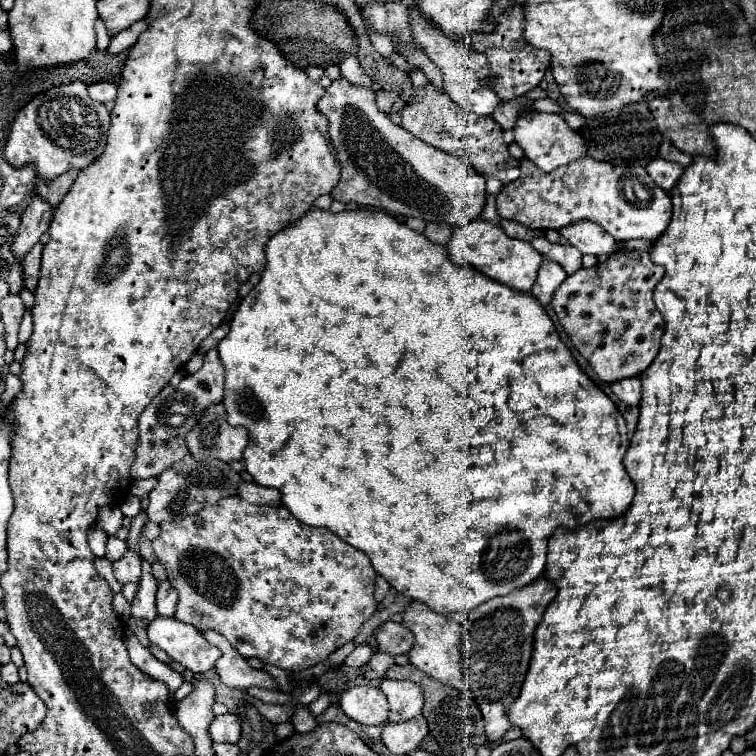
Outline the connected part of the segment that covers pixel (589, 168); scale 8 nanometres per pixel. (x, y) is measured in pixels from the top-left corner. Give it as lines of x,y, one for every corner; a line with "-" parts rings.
589,156
559,166
553,172
533,170
527,178
517,178
515,182
505,184
495,200
501,218
515,220
527,228
563,230
573,222
589,220
603,226
617,242
633,238
653,242
671,220
671,198
665,190
653,184
645,168
635,164
617,166

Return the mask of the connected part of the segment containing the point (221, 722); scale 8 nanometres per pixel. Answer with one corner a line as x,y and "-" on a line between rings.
221,714
209,726
209,736
213,742
237,742
241,736
241,722
235,714

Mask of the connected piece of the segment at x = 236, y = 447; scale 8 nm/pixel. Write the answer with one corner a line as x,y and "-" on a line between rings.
223,404
207,408
199,424
187,434
187,448
195,460
205,458
217,458
223,462
241,460
245,446
247,430
227,424

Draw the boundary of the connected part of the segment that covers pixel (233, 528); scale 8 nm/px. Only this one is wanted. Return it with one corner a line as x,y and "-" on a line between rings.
239,496
221,498
217,504
203,508
201,512
197,512
193,516
185,516
183,520
161,524
161,534
159,534
157,540
153,540
153,550
155,550
157,558
165,564
169,582
179,592
179,604
177,604
177,612
175,612
177,620
193,624
201,632
203,630
215,630
215,632
223,634
229,640
229,644
243,658
259,658
261,662
273,664
273,666
287,670
287,672
297,674
297,672
303,672
307,668
313,668
319,662
325,662
335,650
339,650
345,642
349,642
357,636
363,622
369,620
378,607
378,603
373,598
375,570
373,570
367,554
353,548
351,544
343,542
329,528
313,528
313,526
299,522
297,518
293,518
293,514
285,506
257,506
257,504
249,504
249,502
241,500

